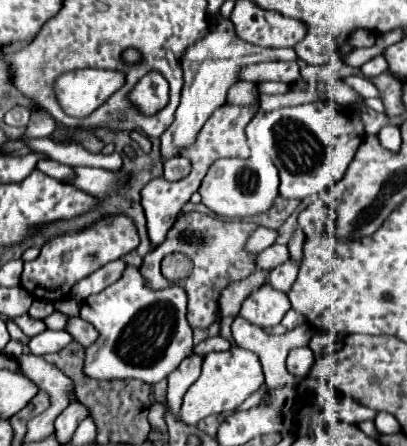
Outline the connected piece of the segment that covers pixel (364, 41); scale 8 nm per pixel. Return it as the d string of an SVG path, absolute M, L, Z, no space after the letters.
M356 30L352 36L350 36L350 44L354 48L360 48L360 46L372 46L376 42L376 34L372 32L366 32L366 30Z

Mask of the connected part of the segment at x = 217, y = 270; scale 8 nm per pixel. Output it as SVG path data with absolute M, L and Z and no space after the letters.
M184 212L176 218L172 228L168 230L166 240L144 256L140 272L144 274L150 288L166 288L172 282L166 280L160 272L162 258L174 252L186 254L192 260L194 268L188 278L178 280L176 284L182 286L188 294L188 324L192 328L210 328L218 320L218 312L220 312L218 300L220 300L222 290L228 286L228 282L244 280L256 270L258 254L246 250L246 240L256 228L258 224L254 222L220 220L210 214L202 214L202 212Z

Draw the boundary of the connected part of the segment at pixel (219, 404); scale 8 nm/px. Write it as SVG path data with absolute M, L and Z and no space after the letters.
M232 346L226 352L210 352L202 362L200 378L184 394L178 418L184 424L196 426L206 416L234 412L252 392L260 388L260 384L262 384L262 366L256 360L254 352L242 350L240 346Z

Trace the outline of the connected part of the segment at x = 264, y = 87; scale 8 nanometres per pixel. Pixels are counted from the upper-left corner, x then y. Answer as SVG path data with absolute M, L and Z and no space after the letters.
M262 82L258 86L258 90L260 90L260 94L284 94L290 90L290 86L284 82Z

